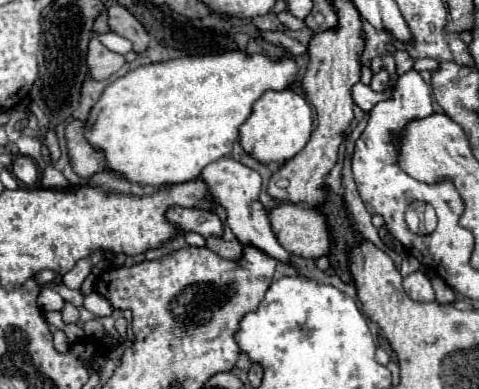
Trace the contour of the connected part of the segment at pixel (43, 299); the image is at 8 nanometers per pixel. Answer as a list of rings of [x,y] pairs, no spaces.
[[[42,288],[38,294],[38,306],[42,306],[42,310],[62,310],[64,308],[64,300],[58,292],[54,292],[52,288]]]

